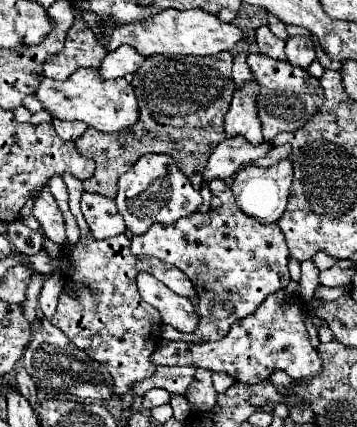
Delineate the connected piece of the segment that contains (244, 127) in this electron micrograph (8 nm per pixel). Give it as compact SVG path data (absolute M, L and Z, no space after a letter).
M254 80L244 84L244 88L234 92L230 110L224 116L226 138L242 136L250 144L264 142L262 132L260 132L260 122L256 116L256 102L254 102L256 94L258 94L258 86L254 86Z

